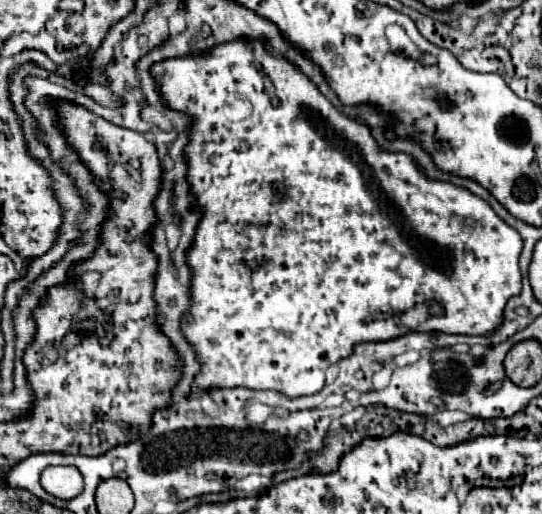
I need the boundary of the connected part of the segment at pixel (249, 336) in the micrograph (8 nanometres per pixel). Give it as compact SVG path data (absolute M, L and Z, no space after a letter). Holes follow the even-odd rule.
M237 38L219 46L213 46L207 52L197 52L185 58L167 58L155 62L151 76L157 82L157 92L167 110L177 110L189 116L191 124L187 130L187 144L183 148L187 162L187 182L191 186L191 196L197 200L201 220L197 226L191 247L186 251L186 263L191 268L191 286L189 290L189 310L181 322L181 332L189 346L193 348L201 370L195 374L189 398L207 396L211 390L221 388L249 388L249 390L277 390L289 398L317 394L325 386L325 370L331 364L353 354L355 344L363 342L387 342L401 338L413 330L417 332L447 332L447 334L469 334L469 336L489 336L503 324L503 312L509 298L521 294L521 272L519 272L519 254L523 242L519 232L503 222L487 200L473 194L463 186L451 182L441 182L425 176L419 170L417 160L405 152L387 152L383 150L371 134L367 124L361 124L357 118L337 110L317 86L301 72L297 64L275 56L269 50L269 40L257 38ZM275 182L287 186L287 200L275 202ZM247 262L261 262L257 270L251 270ZM437 300L443 304L443 316L429 316L427 322L417 328L407 328L399 322L399 316L409 308L421 302Z

